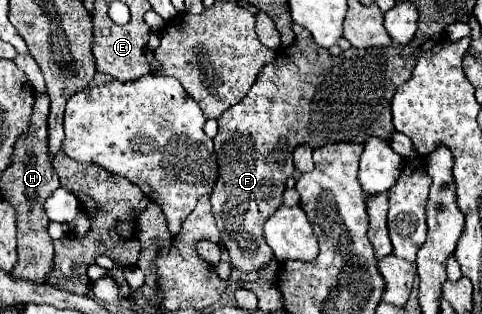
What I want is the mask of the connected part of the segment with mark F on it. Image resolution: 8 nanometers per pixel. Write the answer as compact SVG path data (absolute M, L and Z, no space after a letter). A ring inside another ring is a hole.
M442 19L442 23L438 23L438 29L436 29L436 39L422 39L420 35L416 35L412 39L412 43L408 47L396 47L396 45L388 45L388 47L372 47L372 49L348 49L344 53L340 53L338 57L330 55L326 49L318 47L310 33L300 27L300 25L294 25L294 43L292 45L280 45L276 49L276 57L272 63L266 63L262 67L262 71L258 73L256 77L256 83L250 87L250 91L246 93L246 97L242 101L238 101L234 107L226 109L220 117L218 117L218 135L214 137L214 149L216 149L216 155L218 155L218 179L216 179L216 187L212 191L212 213L218 221L218 227L220 227L220 233L222 233L222 243L224 247L228 249L230 253L230 263L244 271L244 273L250 273L250 271L258 271L262 269L264 265L268 265L272 259L274 259L274 253L272 249L266 245L266 239L264 239L264 223L266 219L282 205L282 193L286 189L286 179L292 175L292 151L300 145L300 143L320 143L320 145L328 145L328 143L366 143L370 137L380 137L384 141L390 141L392 133L394 133L394 125L392 125L392 115L390 115L390 101L392 101L392 95L396 91L398 85L406 83L412 75L412 69L416 65L416 55L418 55L418 49L422 49L424 45L430 45L430 43L438 43L440 41L440 33L444 31L448 23Z

